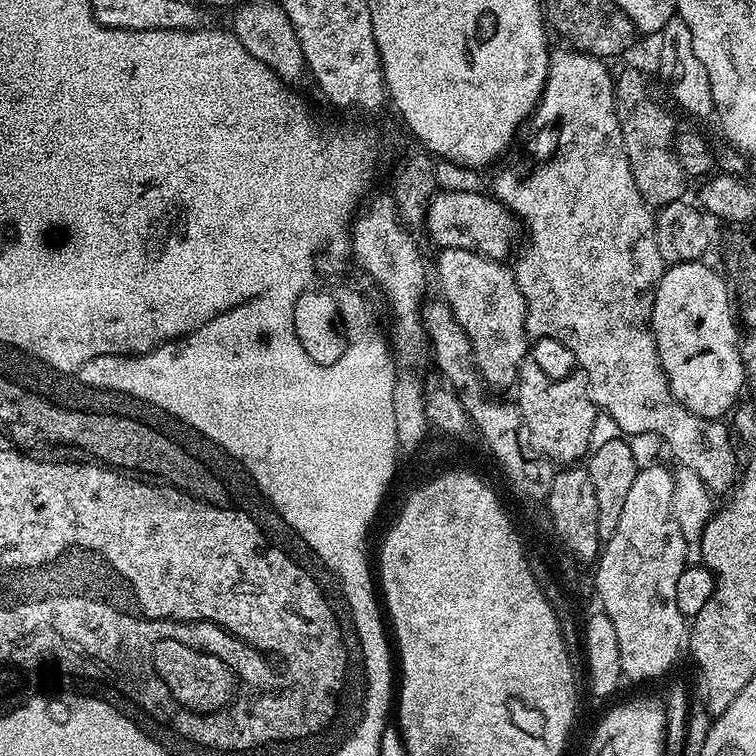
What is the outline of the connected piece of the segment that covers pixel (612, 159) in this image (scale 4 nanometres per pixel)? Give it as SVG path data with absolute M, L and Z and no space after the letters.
M553 51L551 53L548 62L548 77L544 83L544 93L541 94L540 102L536 105L536 110L530 117L530 128L532 124L533 136L529 138L528 145L525 146L520 160L506 165L505 168L497 167L495 169L495 171L497 170L496 177L493 178L492 189L490 189L491 195L501 204L506 205L509 212L518 217L519 223L526 233L526 239L519 245L514 256L514 261L516 260L514 271L518 290L522 290L522 298L526 302L524 331L533 341L540 340L545 336L548 340L557 340L562 347L569 348L572 351L573 358L580 363L577 364L579 371L588 375L588 387L597 409L603 415L614 418L614 422L620 427L621 433L627 434L629 437L648 436L651 432L656 436L661 436L664 439L665 446L672 451L672 456L677 460L676 464L679 467L689 468L696 472L698 478L702 480L712 494L724 491L724 493L727 493L738 479L736 448L732 445L733 433L730 428L730 433L728 433L728 428L724 425L723 419L707 420L702 418L698 414L686 410L686 406L682 406L682 402L678 402L678 398L674 398L674 394L668 385L668 376L662 370L662 362L656 349L656 339L652 333L652 307L656 297L656 287L660 279L664 277L666 265L662 254L658 254L658 242L654 242L656 218L653 209L648 207L648 204L642 198L642 194L638 194L638 186L634 186L634 174L630 170L630 162L626 158L626 150L622 142L622 130L616 113L616 86L613 73L608 73L608 68L604 65L607 63L603 59L588 56L585 52L567 51Z

